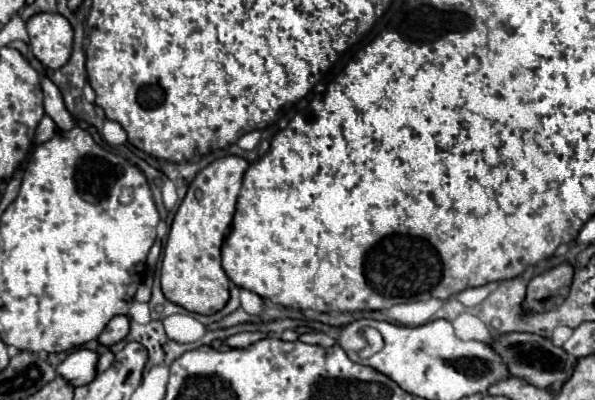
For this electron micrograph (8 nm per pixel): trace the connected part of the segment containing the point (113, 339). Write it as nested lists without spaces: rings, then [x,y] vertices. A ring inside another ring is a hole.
[[[116,315],[106,327],[104,327],[104,331],[100,333],[100,343],[102,345],[114,345],[114,343],[118,343],[118,341],[122,341],[126,335],[128,335],[128,331],[130,331],[130,319],[126,317],[126,315]]]

